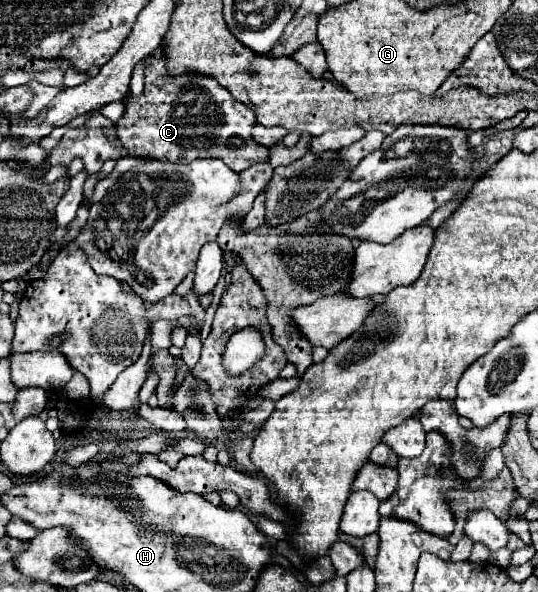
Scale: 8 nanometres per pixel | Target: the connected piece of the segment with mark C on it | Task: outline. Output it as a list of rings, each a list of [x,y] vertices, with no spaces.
[[[145,58],[145,90],[141,96],[127,96],[123,100],[125,114],[117,120],[117,138],[129,156],[151,158],[163,162],[189,164],[197,158],[221,158],[233,172],[247,170],[257,162],[267,162],[269,148],[259,146],[251,138],[255,126],[255,114],[245,104],[233,100],[233,96],[219,86],[211,76],[201,74],[181,74],[169,76],[165,70],[165,58]]]

